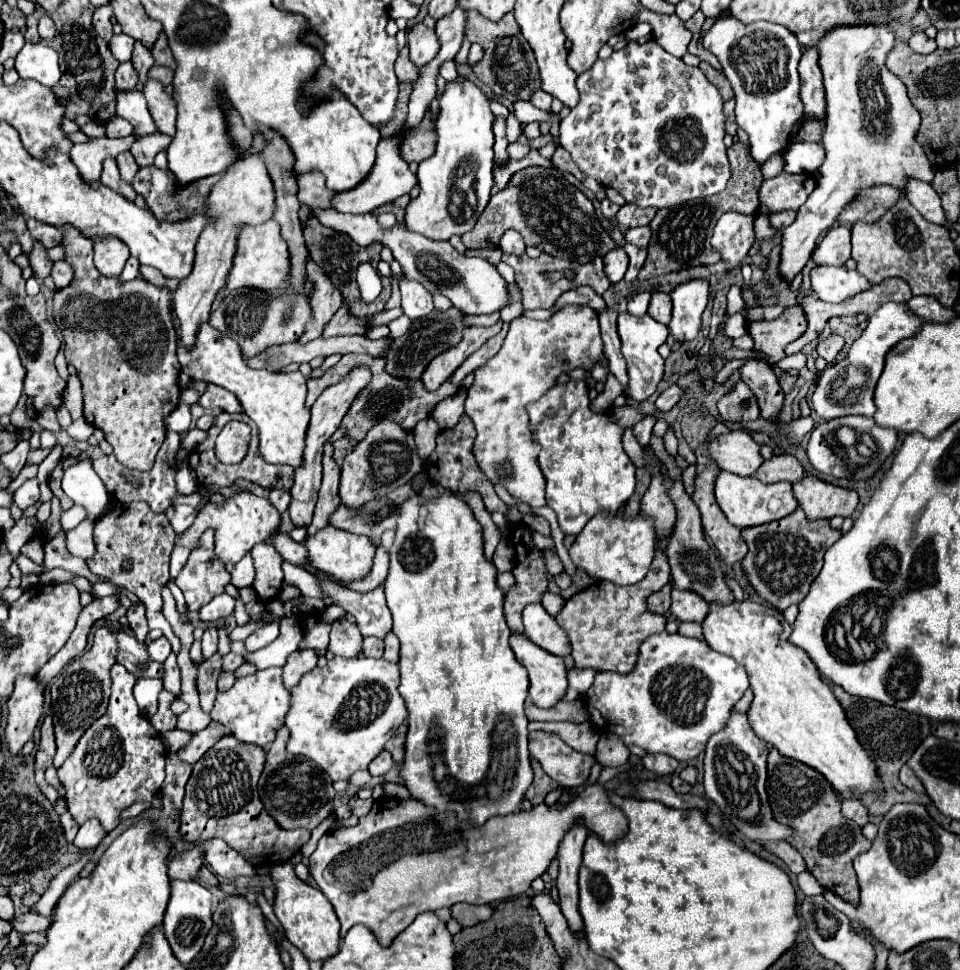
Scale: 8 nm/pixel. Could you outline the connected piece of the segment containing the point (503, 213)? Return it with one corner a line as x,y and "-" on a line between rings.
524,168
512,176
504,190
494,194
478,218
474,230
462,236
466,248
494,248
506,230
516,230
526,246
536,246
546,254
580,264
596,256
606,256
616,244
600,226
592,202
572,186
556,168

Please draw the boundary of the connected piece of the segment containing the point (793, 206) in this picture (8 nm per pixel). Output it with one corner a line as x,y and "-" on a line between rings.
782,172
760,186
760,204
772,214
784,210
798,210
812,194
816,180
812,174

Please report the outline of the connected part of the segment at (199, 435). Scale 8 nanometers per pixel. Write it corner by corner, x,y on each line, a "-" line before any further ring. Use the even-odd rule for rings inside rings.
198,428
190,429
184,438
181,440
181,448
196,448
196,445
200,445
208,437
208,432
200,430

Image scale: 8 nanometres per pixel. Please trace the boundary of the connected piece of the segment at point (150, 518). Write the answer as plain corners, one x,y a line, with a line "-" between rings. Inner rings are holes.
132,502
132,504
120,504
120,508
110,508
100,520
96,520
94,526
94,542
96,542
96,554
86,560
90,566
90,572
104,576
112,580
118,588
124,588
128,592
134,592
148,608
150,612
150,628
164,630
164,636
170,641
173,651
180,651
180,641
168,620
162,614
162,596
160,588
168,582
168,562
174,548
176,534
172,530
170,520
166,514
156,514
148,504
144,502
-
130,560
132,566
124,570
124,562

